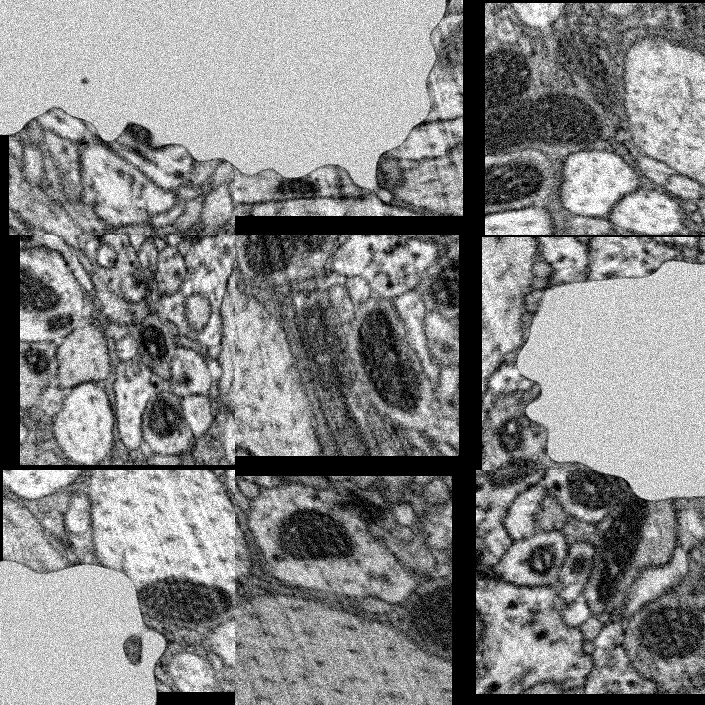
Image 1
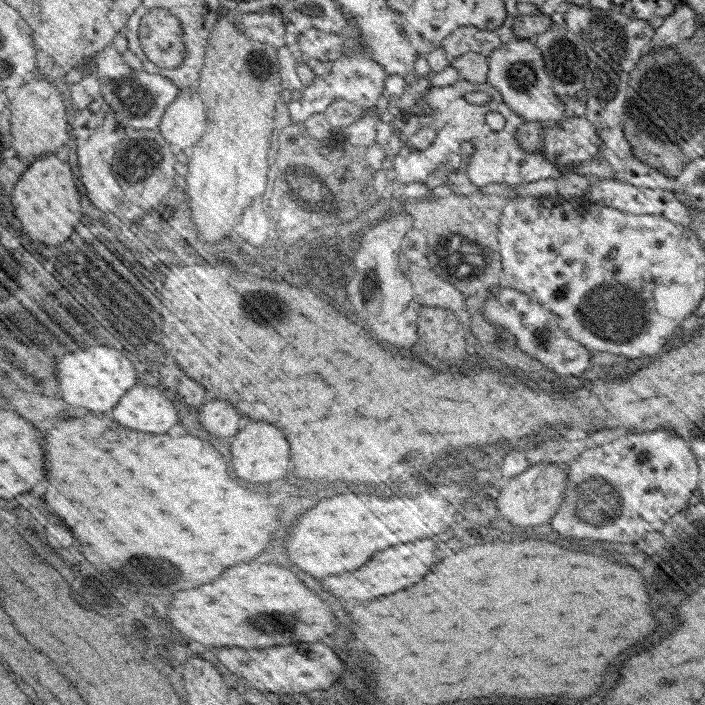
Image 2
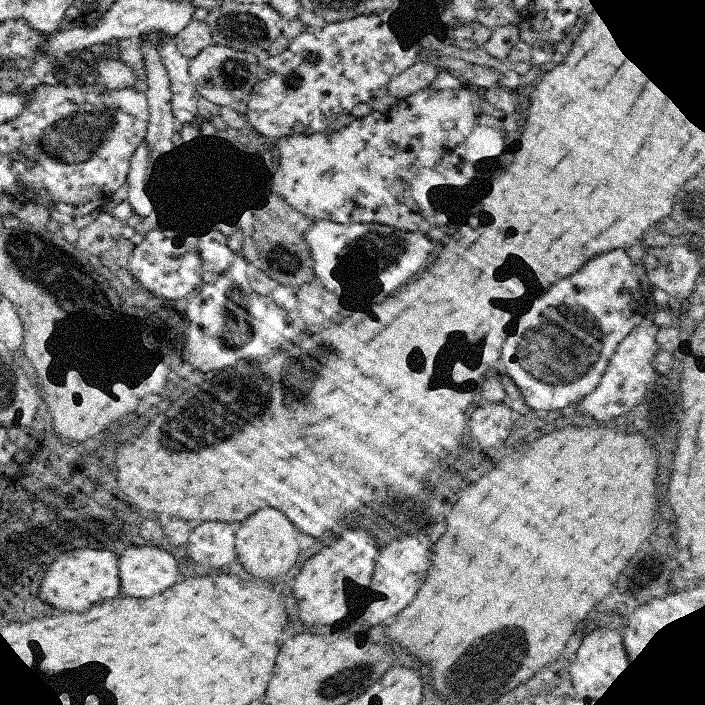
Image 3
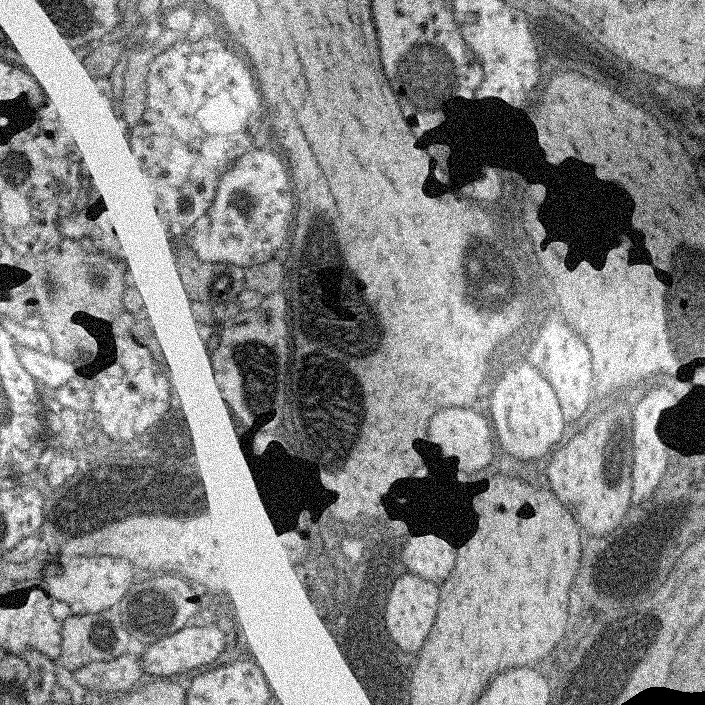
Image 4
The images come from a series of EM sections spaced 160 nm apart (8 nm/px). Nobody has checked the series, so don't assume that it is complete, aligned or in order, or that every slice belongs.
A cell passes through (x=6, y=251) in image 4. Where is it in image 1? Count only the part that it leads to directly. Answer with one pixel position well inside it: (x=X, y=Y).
(x=538, y=560)

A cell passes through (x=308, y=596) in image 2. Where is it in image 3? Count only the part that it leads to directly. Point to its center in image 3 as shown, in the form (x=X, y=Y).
(x=306, y=690)

